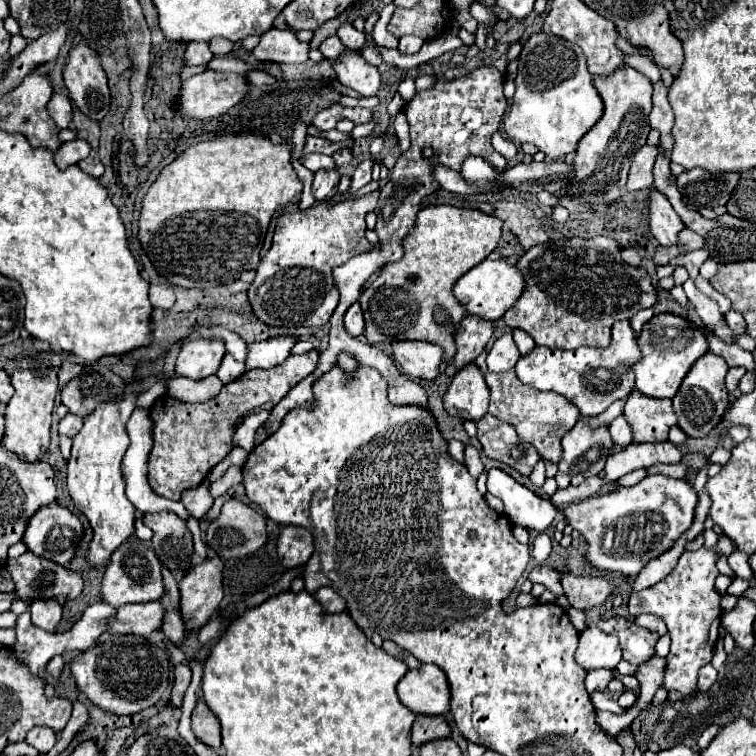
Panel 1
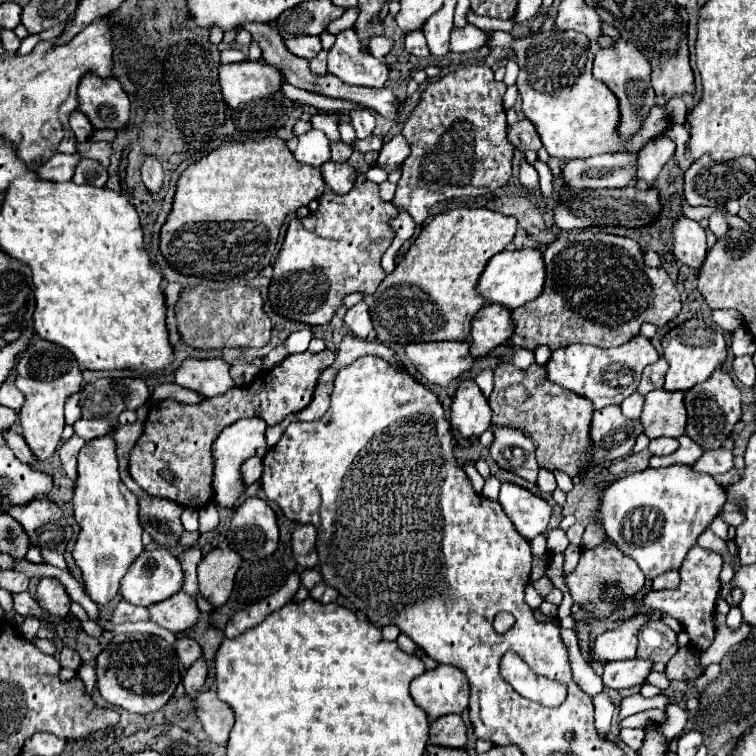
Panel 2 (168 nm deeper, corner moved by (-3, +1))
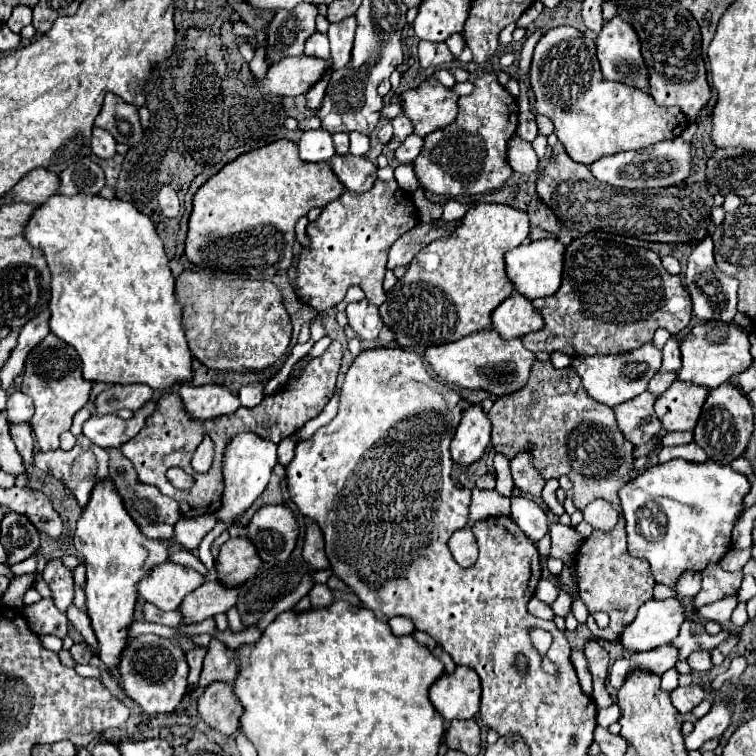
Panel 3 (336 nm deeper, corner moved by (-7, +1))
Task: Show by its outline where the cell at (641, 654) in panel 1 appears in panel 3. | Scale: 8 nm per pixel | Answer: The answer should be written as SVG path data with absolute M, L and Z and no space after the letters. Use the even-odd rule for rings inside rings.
M686 620L682 626L680 626L680 634L676 636L676 640L672 640L670 644L678 648L680 652L680 660L686 660L694 650L712 650L716 648L720 642L724 642L726 638L729 638L732 633L728 630L720 632L718 636L710 636L706 634L702 622L694 622L694 620Z

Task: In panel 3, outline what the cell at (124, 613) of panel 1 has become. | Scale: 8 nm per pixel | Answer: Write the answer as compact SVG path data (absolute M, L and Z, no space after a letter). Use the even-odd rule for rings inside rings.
M210 578L198 590L194 590L192 594L188 594L182 600L182 604L178 608L178 612L182 614L182 622L196 624L196 622L212 618L220 612L230 610L236 604L238 590L240 588L228 590L228 588L220 586L220 582L216 582L216 578Z

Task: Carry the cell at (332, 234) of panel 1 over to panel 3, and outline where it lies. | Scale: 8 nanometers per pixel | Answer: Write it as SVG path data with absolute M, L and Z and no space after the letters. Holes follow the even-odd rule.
M376 180L372 190L364 194L344 190L344 194L326 204L318 220L310 222L306 228L310 246L302 248L294 280L298 300L324 314L344 300L350 284L360 284L366 298L374 306L380 306L386 300L382 280L388 250L402 234L416 226L418 216L414 216L414 210L412 200L408 200L408 194L398 188L396 180Z

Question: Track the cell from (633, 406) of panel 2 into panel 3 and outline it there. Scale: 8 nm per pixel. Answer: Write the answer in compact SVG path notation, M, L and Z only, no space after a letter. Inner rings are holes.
M656 374L656 376L648 382L648 392L654 394L654 396L660 396L660 394L670 386L672 380L676 380L674 374Z

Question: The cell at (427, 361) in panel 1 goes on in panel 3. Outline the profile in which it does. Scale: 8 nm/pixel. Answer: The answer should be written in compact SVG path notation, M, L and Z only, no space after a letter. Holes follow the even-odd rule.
M490 328L464 336L462 340L450 344L426 348L424 358L432 366L436 376L442 378L442 382L456 384L460 388L482 388L496 396L518 390L518 386L522 386L528 380L528 370L536 360L536 356L522 346L520 338L502 340Z

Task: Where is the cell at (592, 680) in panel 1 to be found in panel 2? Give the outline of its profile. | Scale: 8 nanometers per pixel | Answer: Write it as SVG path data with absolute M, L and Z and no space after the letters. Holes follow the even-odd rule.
M620 660L620 662L608 662L604 666L604 686L620 690L620 688L632 688L632 686L644 686L648 674L652 672L654 662L652 660Z

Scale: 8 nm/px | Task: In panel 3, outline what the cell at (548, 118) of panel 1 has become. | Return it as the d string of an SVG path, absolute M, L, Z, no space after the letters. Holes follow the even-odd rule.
M570 26L548 30L538 40L528 78L536 96L536 112L554 122L554 134L568 156L580 164L592 164L600 156L672 140L688 126L680 108L662 108L644 90L606 82L598 66L594 40Z

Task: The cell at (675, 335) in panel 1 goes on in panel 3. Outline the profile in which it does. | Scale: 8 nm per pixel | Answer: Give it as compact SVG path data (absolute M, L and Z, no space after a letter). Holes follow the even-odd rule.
M700 322L696 324L680 344L682 370L678 372L680 382L696 382L706 388L716 388L730 380L730 376L740 374L752 364L748 332L736 324L726 322Z

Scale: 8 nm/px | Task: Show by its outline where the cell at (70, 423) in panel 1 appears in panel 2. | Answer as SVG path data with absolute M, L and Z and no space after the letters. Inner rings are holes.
M82 418L82 420L78 420L78 422L74 424L74 432L76 432L80 438L84 438L86 442L90 442L90 440L94 440L94 438L100 438L100 436L104 436L104 434L110 434L110 432L114 432L116 428L118 428L118 420L108 422L108 420L86 420L86 418Z

